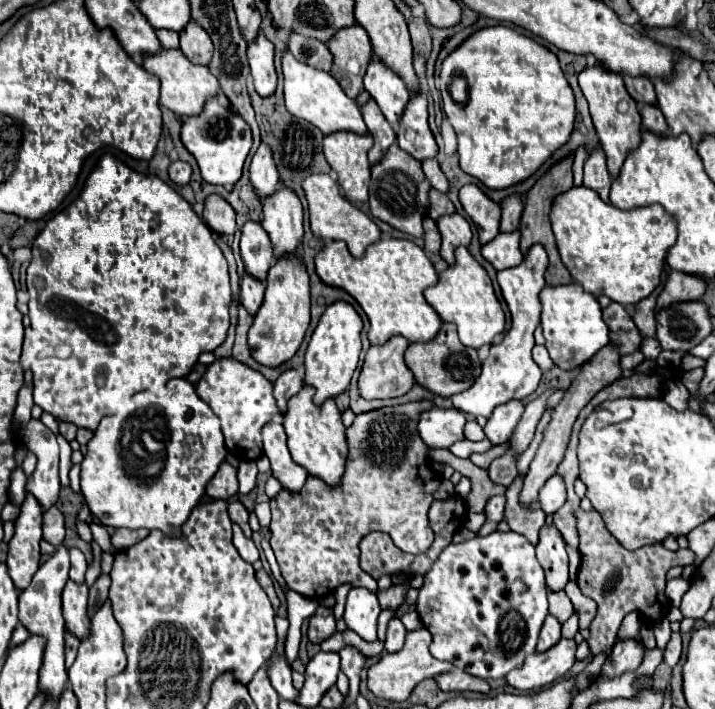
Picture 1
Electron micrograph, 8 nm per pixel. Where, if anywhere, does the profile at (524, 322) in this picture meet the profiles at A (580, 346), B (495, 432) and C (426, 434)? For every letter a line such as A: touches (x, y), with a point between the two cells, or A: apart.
A: touches (540, 304)
B: touches (503, 404)
C: touches (460, 410)

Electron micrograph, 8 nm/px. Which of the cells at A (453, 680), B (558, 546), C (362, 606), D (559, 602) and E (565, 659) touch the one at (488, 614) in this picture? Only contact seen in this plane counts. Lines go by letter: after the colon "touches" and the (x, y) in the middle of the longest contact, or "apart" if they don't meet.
A: touches (472, 674)
B: touches (541, 567)
C: apart
D: touches (547, 602)
E: touches (519, 667)

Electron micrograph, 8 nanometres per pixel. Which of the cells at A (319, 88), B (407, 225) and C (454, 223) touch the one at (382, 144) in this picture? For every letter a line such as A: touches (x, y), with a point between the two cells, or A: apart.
A: touches (363, 119)
B: touches (384, 153)
C: apart

